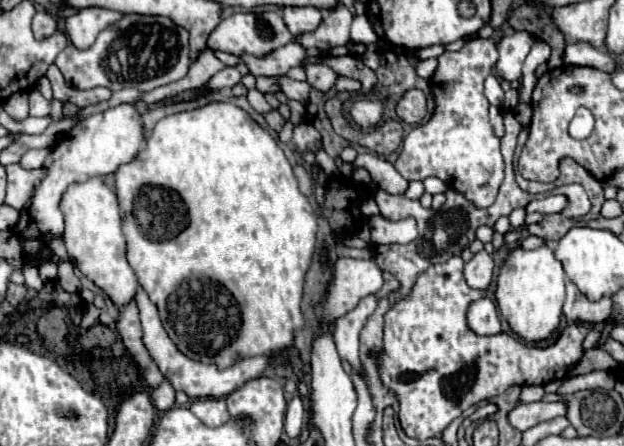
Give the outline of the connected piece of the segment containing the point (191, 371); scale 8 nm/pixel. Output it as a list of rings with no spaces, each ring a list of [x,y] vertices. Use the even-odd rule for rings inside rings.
[[[137,289],[137,305],[141,311],[141,325],[143,325],[143,343],[149,349],[153,361],[157,363],[159,371],[171,381],[171,385],[177,391],[185,391],[191,399],[199,399],[199,397],[227,397],[229,393],[233,393],[235,389],[239,389],[243,383],[261,377],[263,371],[269,365],[277,365],[277,359],[281,355],[257,355],[257,357],[247,357],[247,359],[239,359],[235,361],[231,367],[227,369],[217,369],[217,365],[203,365],[199,361],[191,361],[189,357],[183,357],[183,353],[179,353],[179,349],[175,349],[175,343],[167,337],[167,331],[163,329],[161,321],[159,321],[159,313],[155,309],[155,303],[147,297],[145,289]]]

